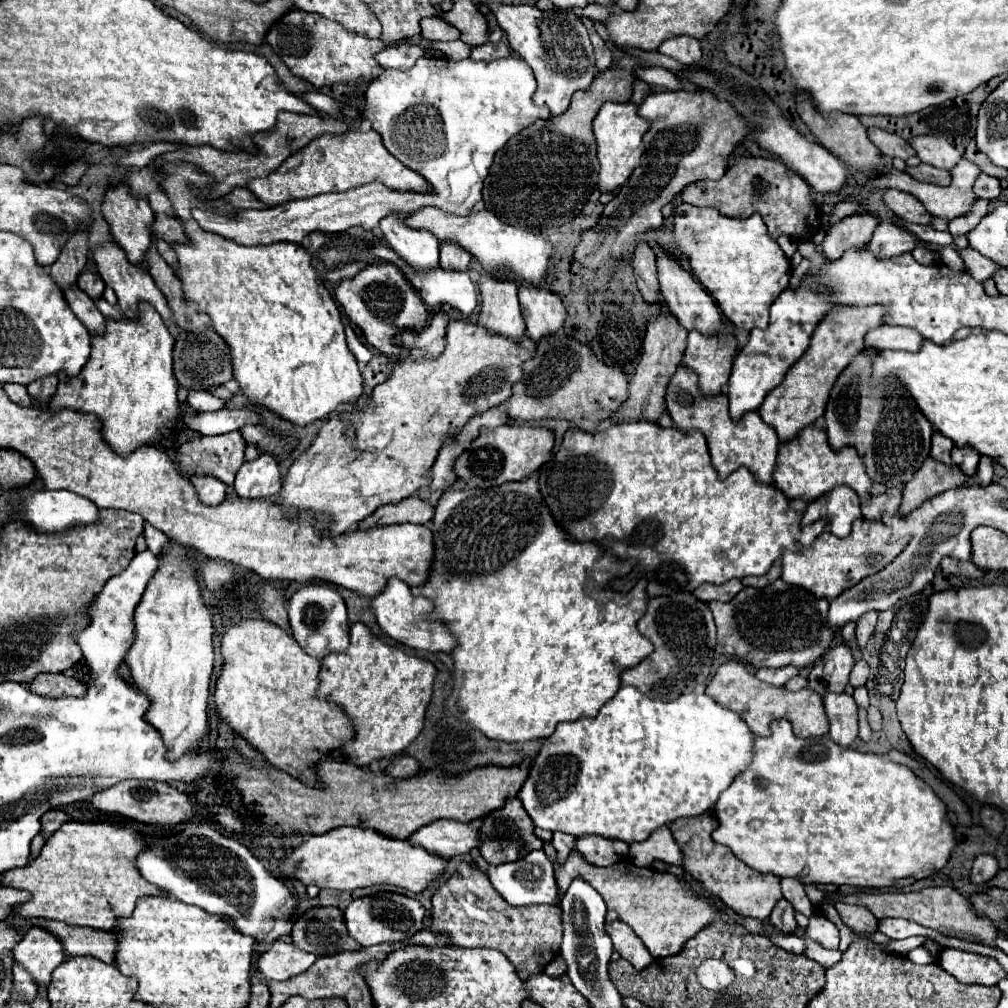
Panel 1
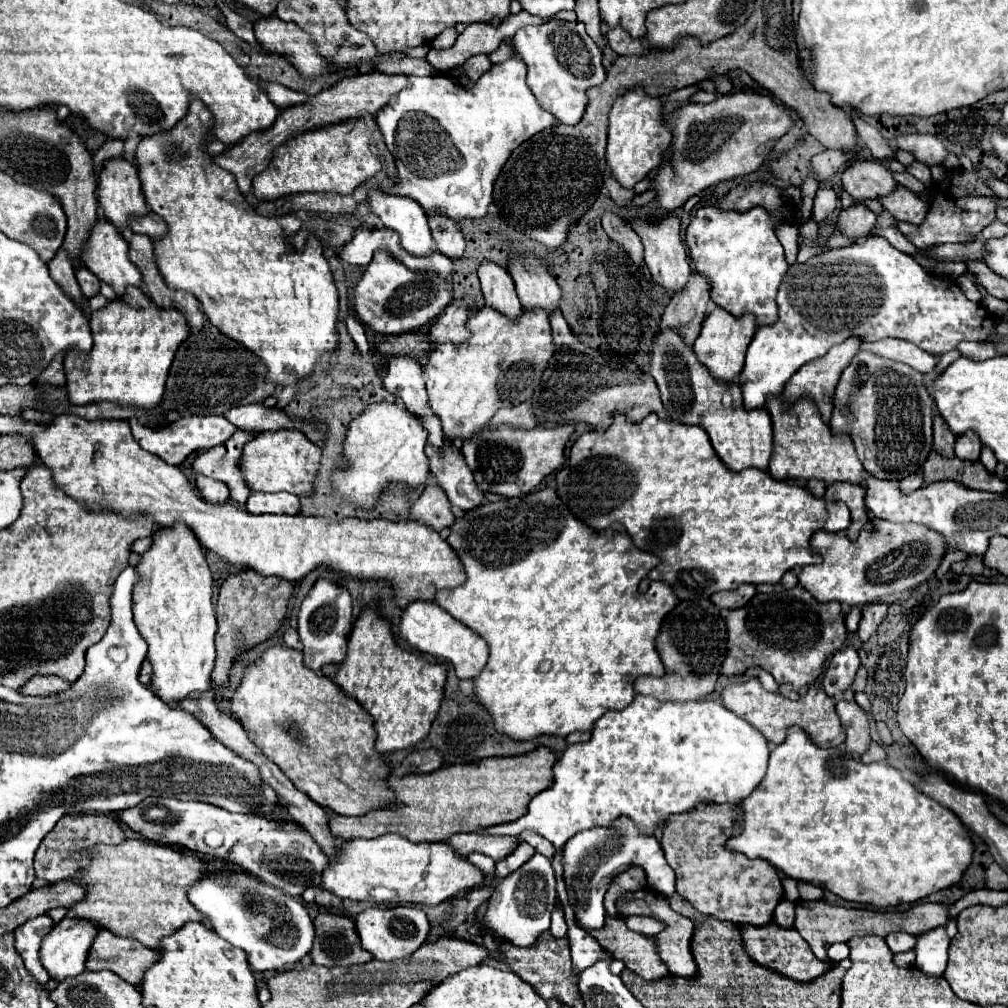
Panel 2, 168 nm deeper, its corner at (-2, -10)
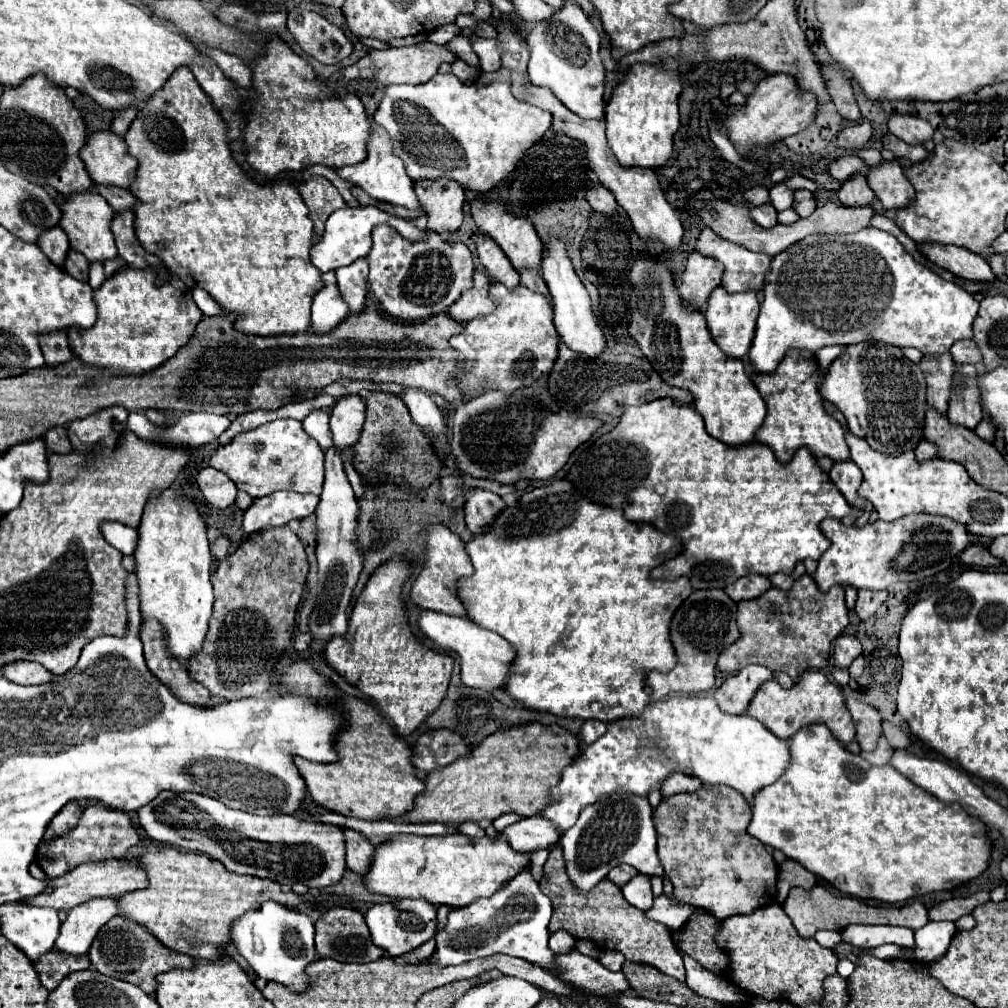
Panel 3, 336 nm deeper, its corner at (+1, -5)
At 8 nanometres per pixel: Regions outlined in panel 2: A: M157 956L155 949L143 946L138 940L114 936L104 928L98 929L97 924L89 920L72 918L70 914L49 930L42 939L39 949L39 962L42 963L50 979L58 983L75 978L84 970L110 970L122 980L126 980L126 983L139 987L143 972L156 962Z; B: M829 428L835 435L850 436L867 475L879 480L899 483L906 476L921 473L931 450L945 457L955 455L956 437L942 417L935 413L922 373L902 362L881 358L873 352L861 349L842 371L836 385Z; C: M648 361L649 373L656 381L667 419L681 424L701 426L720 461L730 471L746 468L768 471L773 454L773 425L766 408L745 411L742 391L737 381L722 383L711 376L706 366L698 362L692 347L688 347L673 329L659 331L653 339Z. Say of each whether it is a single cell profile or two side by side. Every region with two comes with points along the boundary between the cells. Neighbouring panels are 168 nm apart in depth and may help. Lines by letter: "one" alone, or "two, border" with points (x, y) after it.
A: two, border (99, 929), (89, 945), (89, 950), (84, 960), (84, 966), (87, 969)
B: two, border (936, 414), (932, 418), (933, 449)
C: one

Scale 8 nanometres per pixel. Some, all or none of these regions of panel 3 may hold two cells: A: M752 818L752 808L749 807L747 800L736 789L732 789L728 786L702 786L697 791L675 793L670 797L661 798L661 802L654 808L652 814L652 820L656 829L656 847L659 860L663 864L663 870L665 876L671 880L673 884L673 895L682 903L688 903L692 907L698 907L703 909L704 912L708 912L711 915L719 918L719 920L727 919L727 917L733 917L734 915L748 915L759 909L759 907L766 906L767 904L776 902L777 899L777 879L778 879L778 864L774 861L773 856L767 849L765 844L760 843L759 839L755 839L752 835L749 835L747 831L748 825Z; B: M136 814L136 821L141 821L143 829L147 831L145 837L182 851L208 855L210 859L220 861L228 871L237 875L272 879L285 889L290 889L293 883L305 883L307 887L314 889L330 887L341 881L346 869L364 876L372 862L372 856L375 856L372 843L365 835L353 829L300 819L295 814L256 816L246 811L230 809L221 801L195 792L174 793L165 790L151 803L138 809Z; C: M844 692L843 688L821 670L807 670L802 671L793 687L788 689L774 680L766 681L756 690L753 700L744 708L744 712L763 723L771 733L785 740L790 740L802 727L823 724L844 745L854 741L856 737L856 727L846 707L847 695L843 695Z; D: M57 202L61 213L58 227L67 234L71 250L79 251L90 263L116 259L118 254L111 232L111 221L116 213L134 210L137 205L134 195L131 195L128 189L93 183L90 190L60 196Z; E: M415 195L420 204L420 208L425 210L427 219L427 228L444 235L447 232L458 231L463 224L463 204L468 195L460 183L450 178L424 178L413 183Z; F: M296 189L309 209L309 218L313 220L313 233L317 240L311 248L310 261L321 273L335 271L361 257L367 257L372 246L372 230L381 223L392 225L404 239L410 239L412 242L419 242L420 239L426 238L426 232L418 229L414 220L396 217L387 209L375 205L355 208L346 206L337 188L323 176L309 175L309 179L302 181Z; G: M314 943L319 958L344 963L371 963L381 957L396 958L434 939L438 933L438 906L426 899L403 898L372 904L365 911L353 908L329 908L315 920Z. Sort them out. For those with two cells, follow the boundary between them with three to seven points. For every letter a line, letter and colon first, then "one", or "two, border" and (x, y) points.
A: one
B: two, border (344, 829), (343, 841), (345, 843), (345, 866), (347, 868)
C: one
D: two, border (91, 189), (98, 192), (117, 212)
E: one
F: two, border (346, 206), (338, 208), (326, 220), (322, 234), (317, 239)
G: two, border (363, 911), (363, 917), (371, 941), (381, 948), (386, 955)

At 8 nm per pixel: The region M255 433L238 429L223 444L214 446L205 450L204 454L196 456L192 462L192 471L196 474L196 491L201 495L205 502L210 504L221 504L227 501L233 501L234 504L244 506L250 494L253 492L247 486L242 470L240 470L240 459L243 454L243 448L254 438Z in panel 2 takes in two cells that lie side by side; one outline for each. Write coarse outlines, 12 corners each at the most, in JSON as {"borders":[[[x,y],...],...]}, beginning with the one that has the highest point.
{"borders":[[[238,429],[205,450],[193,472],[227,484],[229,501],[244,506],[253,492],[240,459],[254,436]],[[196,474],[196,491],[205,502],[230,499],[227,484]]]}

